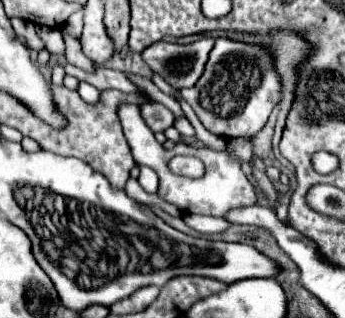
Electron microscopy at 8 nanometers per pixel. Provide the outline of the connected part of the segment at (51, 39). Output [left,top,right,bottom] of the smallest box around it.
[35,24,65,54]

